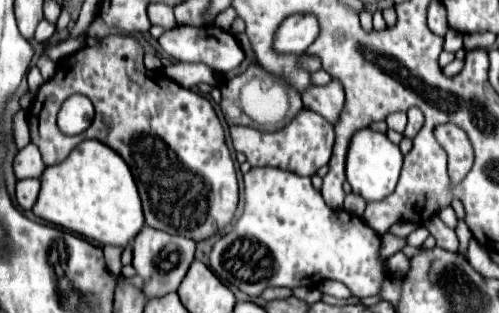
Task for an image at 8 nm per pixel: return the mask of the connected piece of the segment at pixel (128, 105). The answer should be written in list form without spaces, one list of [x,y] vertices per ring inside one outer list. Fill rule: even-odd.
[[[108,36],[102,40],[100,48],[84,46],[78,52],[58,60],[54,78],[40,86],[28,112],[32,142],[40,148],[44,164],[54,166],[64,162],[64,158],[68,158],[68,154],[84,138],[98,138],[102,144],[116,150],[132,170],[148,226],[164,230],[168,234],[186,236],[196,242],[210,238],[216,230],[224,228],[232,220],[238,204],[238,180],[234,162],[224,142],[224,128],[212,104],[204,96],[178,86],[176,82],[166,78],[162,70],[148,70],[142,62],[142,56],[142,46],[134,38]],[[72,94],[88,96],[96,108],[92,126],[78,136],[66,136],[56,126],[58,110]]]

